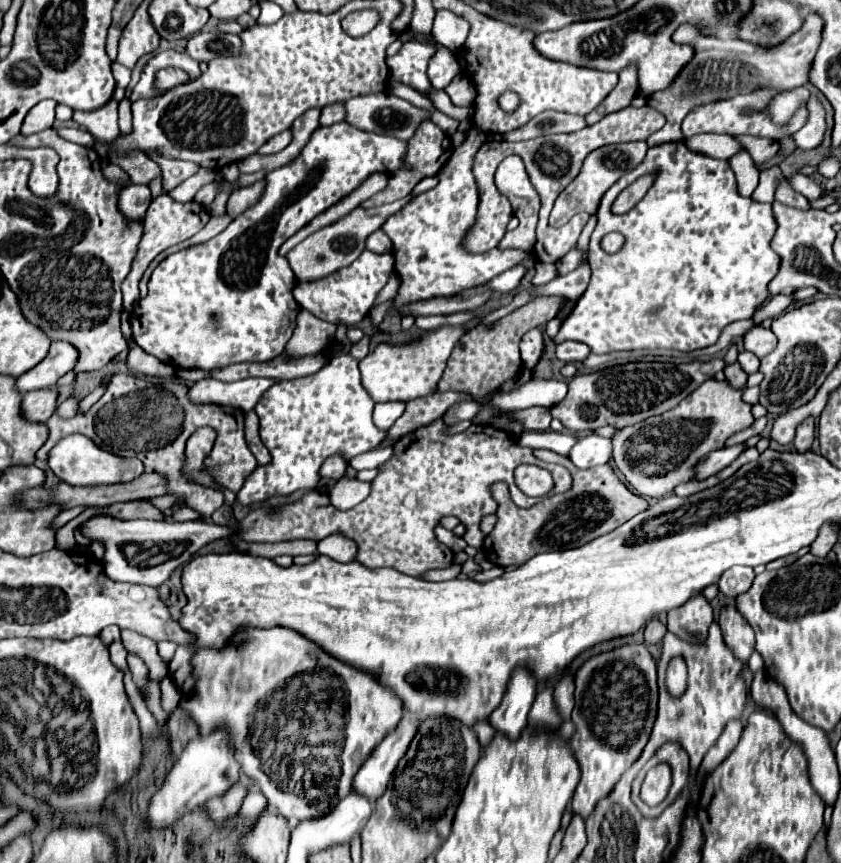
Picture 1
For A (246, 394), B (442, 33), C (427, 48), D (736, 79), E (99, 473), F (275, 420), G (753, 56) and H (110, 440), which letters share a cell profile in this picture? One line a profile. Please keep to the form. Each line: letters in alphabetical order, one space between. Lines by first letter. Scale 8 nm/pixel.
A
B
C
D G
E
F
H

